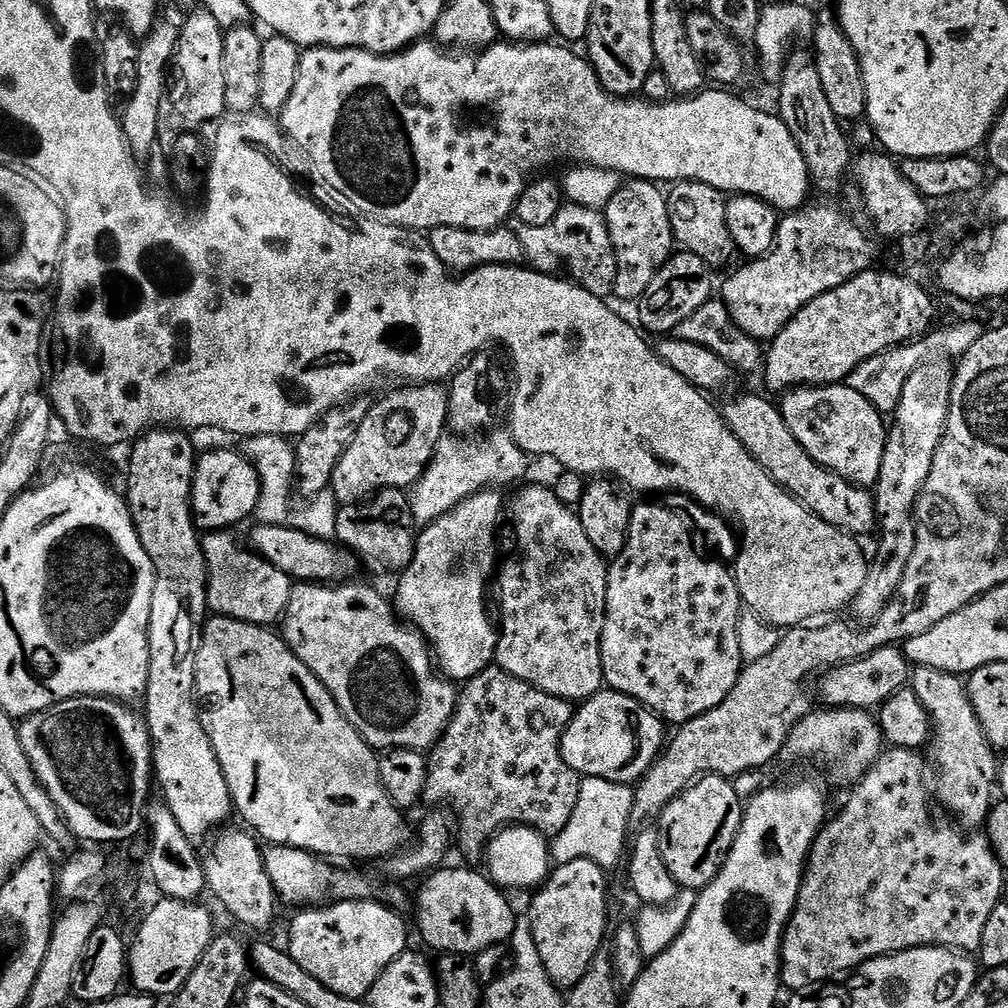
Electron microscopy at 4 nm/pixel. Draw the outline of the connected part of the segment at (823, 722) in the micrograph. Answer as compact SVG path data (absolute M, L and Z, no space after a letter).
M824 706L824 709L819 712L819 710L813 710L809 712L806 718L802 718L794 726L794 730L790 730L790 738L784 743L783 755L785 757L789 756L792 760L813 760L816 764L825 764L828 767L828 772L837 780L840 784L848 784L847 786L855 785L857 780L860 780L866 773L870 770L870 766L880 757L882 749L885 747L886 741L884 735L880 733L880 726L877 717L873 715L871 711L865 710L863 708L833 708L831 706Z

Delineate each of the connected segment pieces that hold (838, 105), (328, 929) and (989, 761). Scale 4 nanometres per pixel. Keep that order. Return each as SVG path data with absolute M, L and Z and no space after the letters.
M835 11L819 13L816 16L816 27L810 37L810 48L816 57L818 78L822 78L822 91L826 93L830 110L834 110L836 119L841 122L859 121L863 117L860 115L863 112L865 115L869 111L866 82L858 54L850 38L846 38L846 34L840 29Z
M379 899L342 900L339 904L300 910L292 920L286 951L322 986L351 1000L364 1000L378 974L409 947L408 928L399 911Z
M916 666L910 672L910 687L922 702L924 709L928 711L929 718L932 719L934 731L930 737L930 749L932 748L930 760L934 765L935 799L938 801L939 807L941 804L946 811L953 812L953 814L948 814L955 817L965 829L979 829L987 821L988 814L991 812L994 803L992 792L994 796L994 789L997 787L998 752L997 749L993 748L982 730L982 722L970 702L965 681L949 672Z

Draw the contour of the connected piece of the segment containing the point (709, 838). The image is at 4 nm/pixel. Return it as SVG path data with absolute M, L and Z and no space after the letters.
M701 776L664 807L658 817L662 862L666 862L666 870L674 874L681 889L705 888L717 876L734 846L734 838L744 821L744 810L732 780L722 776Z

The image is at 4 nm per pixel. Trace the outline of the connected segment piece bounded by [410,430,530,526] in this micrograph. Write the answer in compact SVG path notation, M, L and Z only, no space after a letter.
M492 430L479 438L465 438L460 434L445 434L438 442L428 468L417 484L410 489L412 514L417 525L432 524L442 514L461 504L475 492L483 492L511 480L523 481L528 472L530 457L514 442L511 431Z

